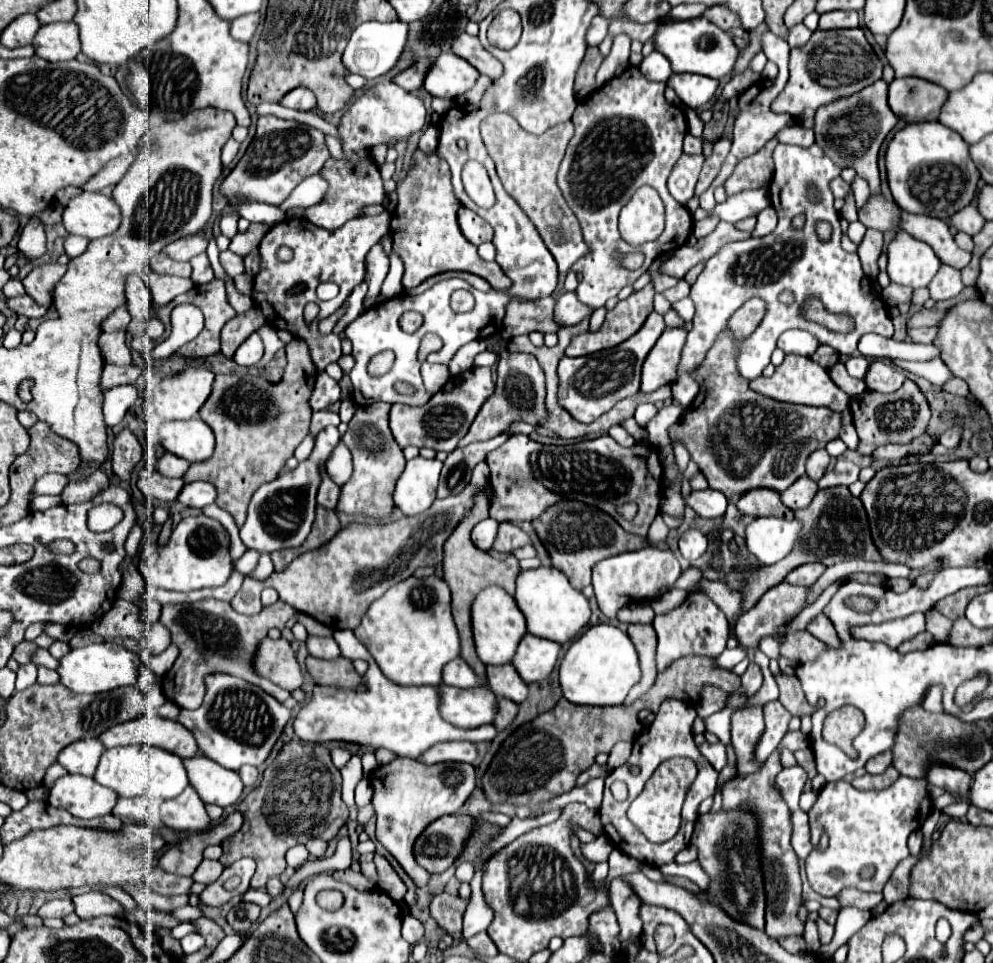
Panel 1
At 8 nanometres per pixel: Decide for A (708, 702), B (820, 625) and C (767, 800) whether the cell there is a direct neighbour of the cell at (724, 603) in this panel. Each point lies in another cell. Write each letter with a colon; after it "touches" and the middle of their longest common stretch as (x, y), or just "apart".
A: apart
B: apart
C: apart

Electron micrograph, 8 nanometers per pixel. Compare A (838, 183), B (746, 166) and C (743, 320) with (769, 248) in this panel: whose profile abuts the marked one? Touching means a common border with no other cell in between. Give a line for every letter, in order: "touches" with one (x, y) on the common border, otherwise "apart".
A: touches (830, 187)
B: touches (773, 160)
C: touches (760, 320)

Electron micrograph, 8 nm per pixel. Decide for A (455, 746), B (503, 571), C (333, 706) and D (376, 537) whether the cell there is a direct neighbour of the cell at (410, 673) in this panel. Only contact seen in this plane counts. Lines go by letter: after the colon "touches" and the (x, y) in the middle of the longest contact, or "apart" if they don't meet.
A: apart
B: touches (451, 614)
C: touches (397, 683)
D: touches (379, 597)

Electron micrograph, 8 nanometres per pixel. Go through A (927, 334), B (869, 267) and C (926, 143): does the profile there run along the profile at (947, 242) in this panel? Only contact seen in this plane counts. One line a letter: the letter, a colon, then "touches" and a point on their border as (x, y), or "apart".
A: apart
B: apart
C: touches (924, 216)

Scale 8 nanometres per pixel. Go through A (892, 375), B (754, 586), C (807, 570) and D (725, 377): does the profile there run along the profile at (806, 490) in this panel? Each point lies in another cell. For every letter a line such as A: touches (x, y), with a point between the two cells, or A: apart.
A: apart
B: touches (809, 503)
C: apart
D: touches (793, 483)

